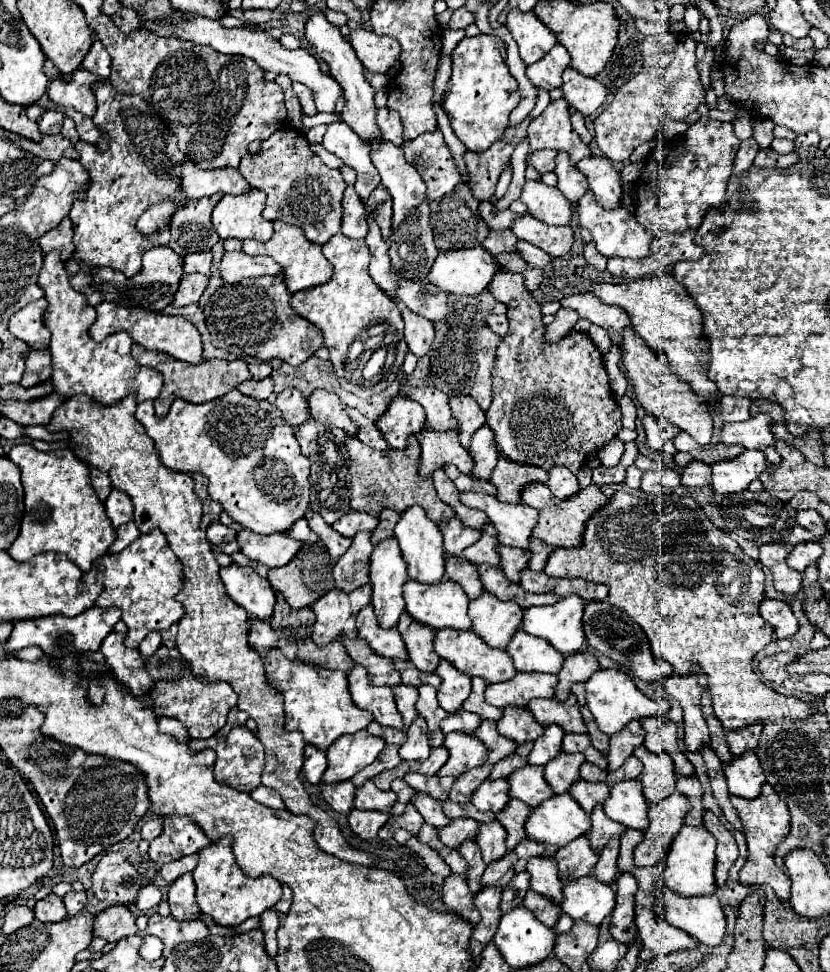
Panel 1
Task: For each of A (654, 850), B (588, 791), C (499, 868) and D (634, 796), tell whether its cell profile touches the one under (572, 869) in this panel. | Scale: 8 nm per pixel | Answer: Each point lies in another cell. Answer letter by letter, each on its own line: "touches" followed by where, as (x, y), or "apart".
A: apart
B: apart
C: apart
D: apart

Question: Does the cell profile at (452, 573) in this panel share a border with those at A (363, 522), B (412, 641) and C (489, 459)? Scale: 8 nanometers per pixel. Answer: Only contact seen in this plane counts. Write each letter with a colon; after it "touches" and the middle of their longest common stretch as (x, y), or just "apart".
A: apart
B: apart
C: apart

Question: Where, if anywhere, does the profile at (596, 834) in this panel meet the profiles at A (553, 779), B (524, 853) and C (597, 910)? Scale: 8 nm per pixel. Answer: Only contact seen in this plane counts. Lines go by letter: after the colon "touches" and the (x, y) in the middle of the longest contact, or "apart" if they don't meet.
A: apart
B: apart
C: apart

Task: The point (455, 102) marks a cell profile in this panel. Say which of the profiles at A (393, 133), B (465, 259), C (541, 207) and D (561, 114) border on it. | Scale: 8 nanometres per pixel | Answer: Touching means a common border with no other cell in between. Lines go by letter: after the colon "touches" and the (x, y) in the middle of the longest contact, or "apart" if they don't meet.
A: apart
B: apart
C: apart
D: apart

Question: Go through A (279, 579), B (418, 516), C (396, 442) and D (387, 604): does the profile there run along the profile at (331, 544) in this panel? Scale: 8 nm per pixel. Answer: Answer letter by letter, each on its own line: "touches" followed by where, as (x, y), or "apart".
A: touches (327, 551)
B: apart
C: apart
D: apart

